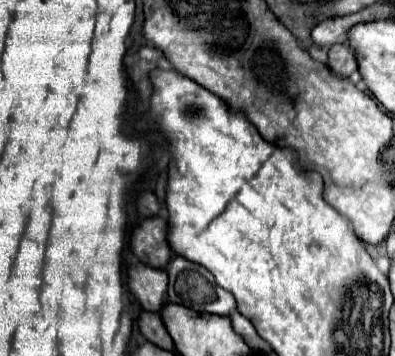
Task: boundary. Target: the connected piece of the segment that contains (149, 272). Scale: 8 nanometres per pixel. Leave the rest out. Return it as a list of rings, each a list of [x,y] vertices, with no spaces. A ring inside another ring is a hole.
[[[137,264],[129,270],[129,288],[147,312],[161,312],[167,302],[167,272]]]

